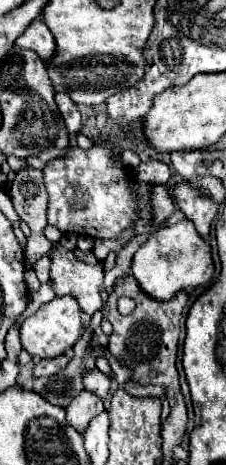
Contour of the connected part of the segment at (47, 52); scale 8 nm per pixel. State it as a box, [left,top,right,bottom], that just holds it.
[16,20,56,62]

